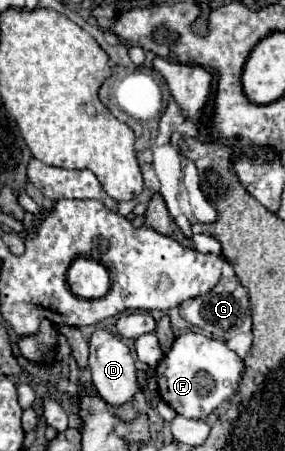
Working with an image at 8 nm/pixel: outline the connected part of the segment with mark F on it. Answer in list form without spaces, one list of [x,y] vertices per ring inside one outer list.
[[[187,332],[175,338],[171,350],[157,366],[159,394],[177,414],[205,420],[217,406],[227,402],[237,392],[243,368],[243,360],[223,340]]]

